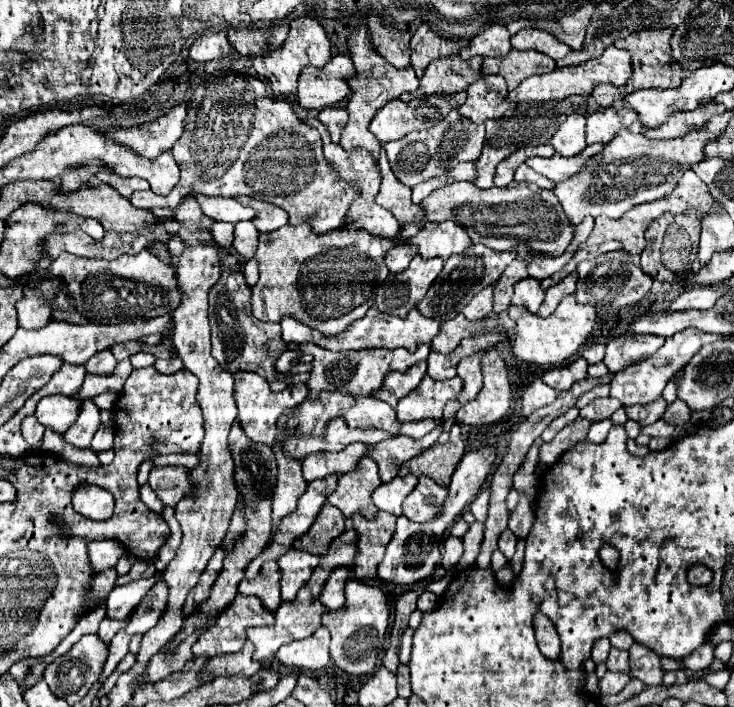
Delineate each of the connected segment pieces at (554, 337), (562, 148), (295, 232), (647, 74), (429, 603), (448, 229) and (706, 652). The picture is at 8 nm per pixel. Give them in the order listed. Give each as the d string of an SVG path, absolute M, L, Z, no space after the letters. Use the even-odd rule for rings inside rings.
M574 294L566 296L558 304L554 314L550 314L548 318L542 318L538 314L530 314L528 310L524 310L520 306L512 306L512 304L508 306L508 316L516 322L516 326L508 332L510 350L520 360L530 362L530 364L538 364L538 366L560 366L560 364L564 364L568 358L572 358L580 350L580 346L586 342L586 338L592 334L592 330L598 322L596 308L578 304Z
M582 114L566 116L566 120L558 126L554 136L550 138L550 144L556 148L558 154L578 156L586 148L584 124L586 124L586 118Z
M286 224L282 228L282 240L272 242L268 234L260 234L258 250L256 250L256 260L260 264L260 282L252 288L252 314L258 320L268 320L268 322L280 322L284 316L294 316L300 324L320 330L324 336L336 336L350 322L362 318L368 308L374 306L374 292L376 288L386 280L390 274L384 256L386 252L394 246L392 240L380 236L372 236L368 232L328 232L326 236L314 236L306 224L302 226L290 226ZM378 240L378 252L370 252L370 242Z
M672 28L666 30L640 30L640 32L632 32L630 36L616 40L614 46L618 48L626 48L632 54L632 64L634 64L634 76L622 86L622 88L596 88L594 90L594 100L602 106L602 108L610 108L614 106L616 100L624 100L628 94L642 90L642 88L678 88L684 80L684 70L682 68L674 68L672 72L672 56L670 56L670 38L672 38Z
M422 592L422 596L417 600L417 609L420 612L432 612L434 608L436 608L436 602L438 602L438 598L432 594L432 592Z
M424 222L420 232L412 236L410 240L404 240L406 244L412 244L418 248L418 254L422 258L444 258L452 254L462 254L472 242L468 232L458 226L456 222Z
M704 644L700 646L698 650L694 650L694 654L690 654L688 658L684 658L684 664L688 670L702 670L702 668L708 668L714 660L714 648L716 644Z

